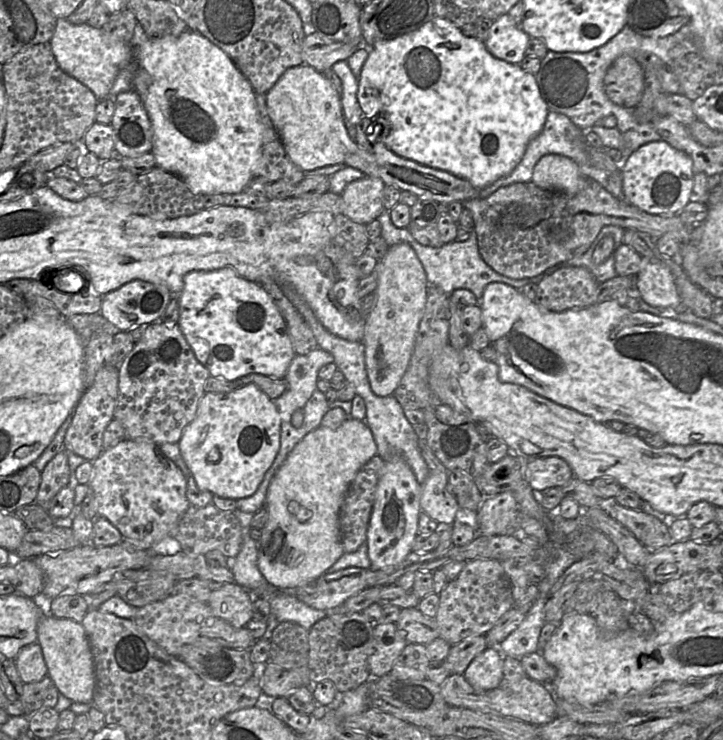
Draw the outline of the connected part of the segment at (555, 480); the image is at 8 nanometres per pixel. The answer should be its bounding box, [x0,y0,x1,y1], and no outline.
[526,457,574,492]

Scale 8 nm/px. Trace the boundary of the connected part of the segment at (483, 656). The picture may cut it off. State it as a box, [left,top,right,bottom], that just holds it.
[464,647,503,691]

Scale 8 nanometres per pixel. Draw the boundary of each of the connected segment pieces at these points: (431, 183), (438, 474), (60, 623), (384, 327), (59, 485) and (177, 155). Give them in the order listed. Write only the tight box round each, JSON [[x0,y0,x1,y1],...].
[[266,64,478,204],[420,470,460,526],[37,597,96,703],[363,243,428,397],[35,452,70,511],[131,23,263,194]]

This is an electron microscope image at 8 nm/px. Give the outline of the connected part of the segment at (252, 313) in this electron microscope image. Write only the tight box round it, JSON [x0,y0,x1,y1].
[176,267,295,381]

